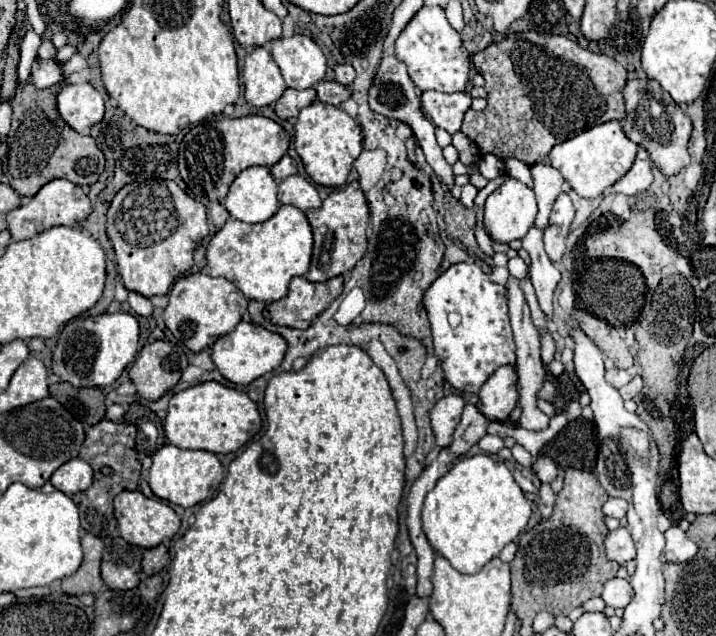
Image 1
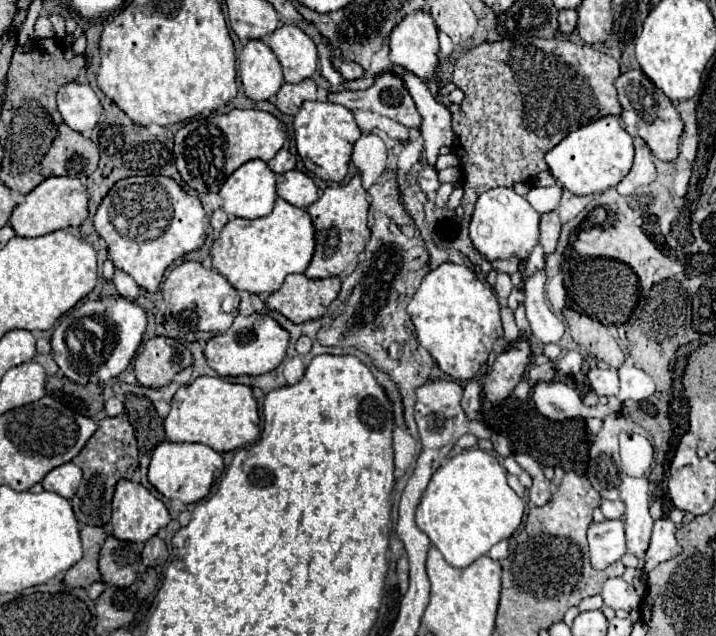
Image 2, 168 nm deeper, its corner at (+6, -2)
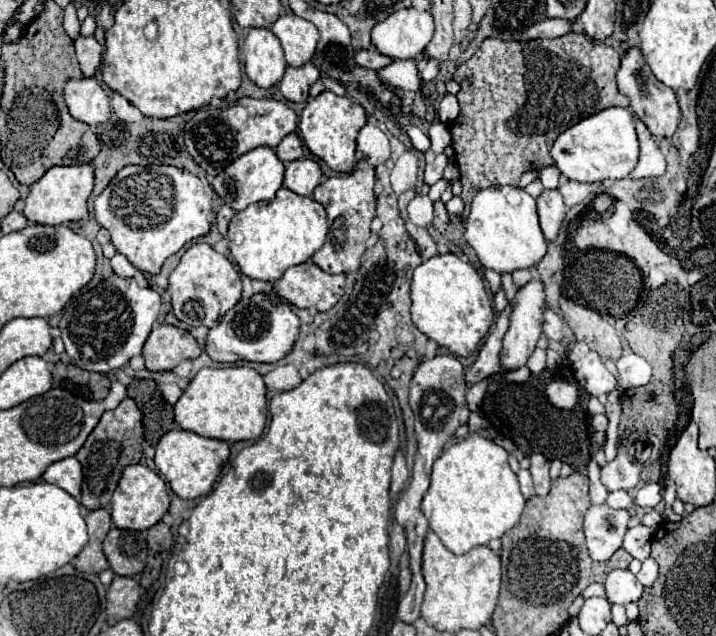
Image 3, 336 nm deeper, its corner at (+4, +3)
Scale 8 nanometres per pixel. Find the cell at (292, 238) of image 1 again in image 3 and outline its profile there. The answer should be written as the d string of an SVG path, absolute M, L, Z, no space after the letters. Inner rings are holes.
M282 187L278 189L276 197L270 203L254 203L246 207L244 211L236 213L228 227L228 239L230 239L230 253L234 257L234 263L240 267L240 271L252 279L260 281L276 281L282 277L282 273L288 267L300 265L308 261L326 241L328 223L326 223L326 211L320 203L316 203L312 197L296 195L294 191Z

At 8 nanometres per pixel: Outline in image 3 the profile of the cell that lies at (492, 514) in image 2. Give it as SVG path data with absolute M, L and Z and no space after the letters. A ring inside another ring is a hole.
M470 433L436 459L422 513L446 549L462 555L510 531L520 521L524 505L526 499L520 493L516 473L508 465L506 449L482 433Z

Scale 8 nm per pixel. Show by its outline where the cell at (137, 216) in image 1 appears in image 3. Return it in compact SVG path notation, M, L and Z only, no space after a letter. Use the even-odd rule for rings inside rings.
M128 165L116 173L110 185L96 197L94 201L94 215L96 221L110 231L112 243L118 253L126 255L128 261L144 271L144 273L158 273L162 263L182 249L188 241L208 235L210 225L214 221L212 211L212 197L204 191L202 181L186 169L170 167L170 165Z

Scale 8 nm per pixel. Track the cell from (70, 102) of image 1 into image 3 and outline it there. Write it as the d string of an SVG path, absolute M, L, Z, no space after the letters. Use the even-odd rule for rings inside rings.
M94 77L70 79L64 89L64 99L70 115L82 123L98 125L110 119L110 97Z

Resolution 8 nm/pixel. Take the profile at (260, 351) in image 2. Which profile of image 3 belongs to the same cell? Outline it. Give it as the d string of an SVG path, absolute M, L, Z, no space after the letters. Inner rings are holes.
M256 293L256 295L252 295L250 297L250 301L246 303L246 299L240 299L230 311L226 311L224 313L224 317L222 317L222 321L220 321L220 325L216 325L216 327L212 327L210 331L208 331L208 337L206 337L206 353L210 355L210 359L212 361L218 361L218 363L236 363L236 361L258 361L258 363L278 363L290 349L292 349L292 345L294 345L294 341L298 339L298 333L300 333L300 317L290 309L290 305L288 303L276 303L276 301L272 301L268 295L264 295L264 293Z

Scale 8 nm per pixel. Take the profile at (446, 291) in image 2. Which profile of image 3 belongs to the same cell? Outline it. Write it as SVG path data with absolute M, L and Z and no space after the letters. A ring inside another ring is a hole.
M454 253L430 257L414 269L412 289L412 323L438 345L448 347L458 357L470 357L480 341L488 335L494 311L484 283L476 269Z

